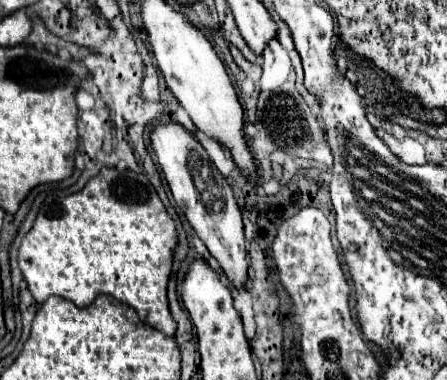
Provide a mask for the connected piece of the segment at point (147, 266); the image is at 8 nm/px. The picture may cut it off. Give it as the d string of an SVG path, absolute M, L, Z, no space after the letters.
M103 168L101 174L91 178L81 192L57 198L41 208L33 228L21 242L19 268L29 284L33 298L39 304L49 296L61 296L83 308L93 304L99 294L109 294L135 308L145 324L157 328L167 336L173 336L177 324L169 312L167 284L171 276L175 246L175 222L167 214L147 176L133 170L117 172L115 168Z

